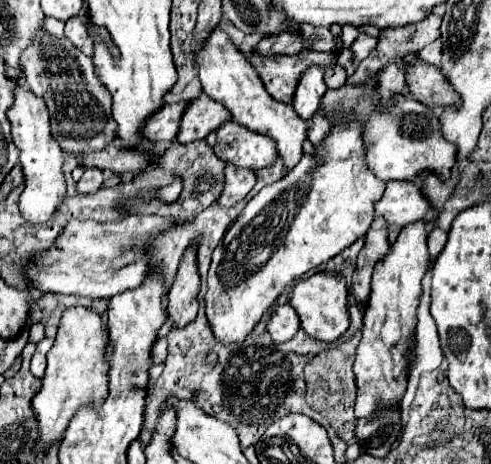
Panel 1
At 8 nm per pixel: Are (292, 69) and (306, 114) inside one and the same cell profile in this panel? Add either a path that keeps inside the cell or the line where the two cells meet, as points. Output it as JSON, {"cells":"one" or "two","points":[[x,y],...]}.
{"cells":"two","points":[[293,103],[295,89],[298,87],[299,81],[302,79],[303,73],[306,73],[307,69],[311,68],[312,66],[319,66],[323,69]]}

